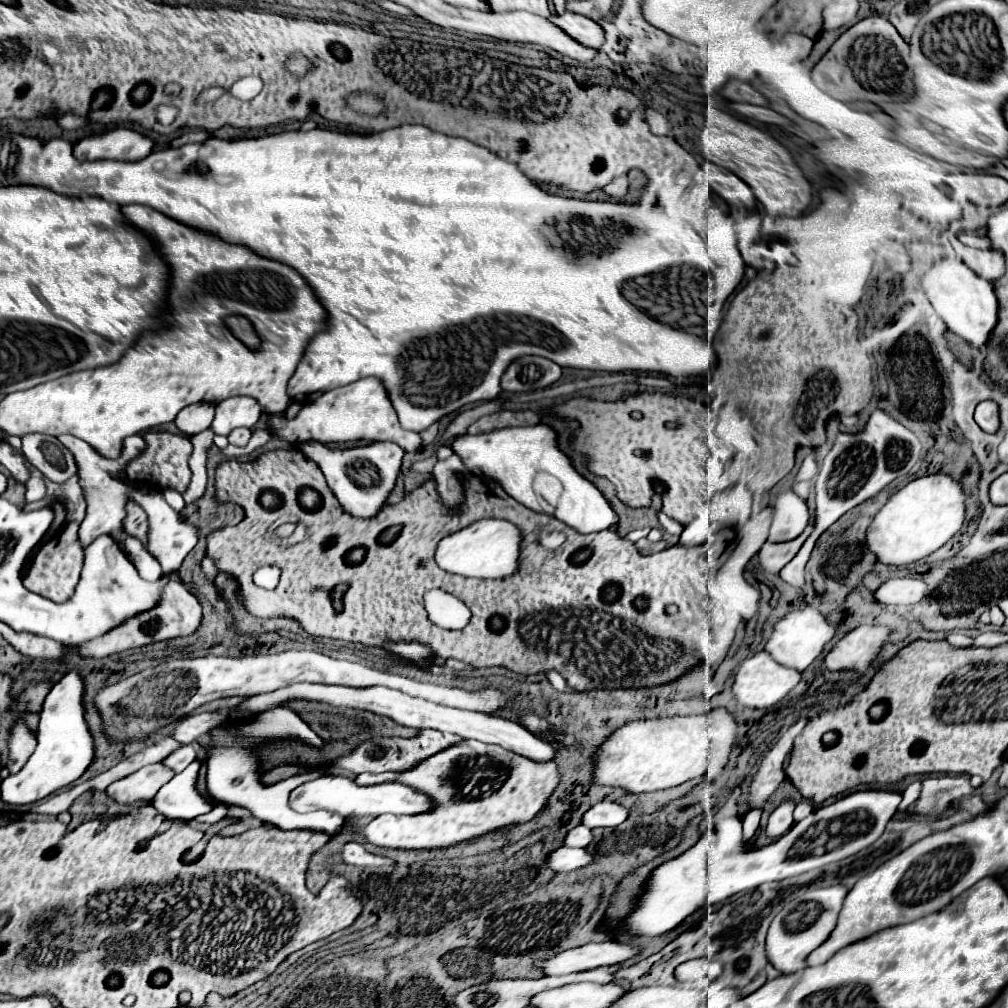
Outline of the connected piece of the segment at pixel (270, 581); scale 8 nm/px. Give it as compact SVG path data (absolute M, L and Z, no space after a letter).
M268 565L268 566L262 566L262 568L258 568L256 572L254 572L254 576L252 576L252 580L254 580L254 584L256 586L271 590L274 588L274 572L273 571L273 566Z

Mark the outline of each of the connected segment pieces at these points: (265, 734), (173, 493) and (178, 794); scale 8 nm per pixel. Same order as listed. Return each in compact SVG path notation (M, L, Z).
M280 706L280 708L272 708L266 712L260 712L236 726L218 726L210 732L210 744L208 744L208 794L216 800L216 802L228 802L228 804L236 804L242 808L248 808L252 812L252 816L256 816L258 820L272 824L280 830L310 830L310 832L326 832L328 836L336 836L342 830L344 818L340 814L332 814L326 810L320 810L316 814L296 814L290 806L288 806L288 796L290 792L308 782L308 780L316 780L320 778L320 774L326 774L326 762L314 764L310 770L290 776L286 780L280 780L278 784L272 786L262 786L260 784L260 776L262 776L262 756L260 750L264 746L270 744L286 744L286 742L296 742L302 746L310 746L310 748L324 748L322 738L290 708Z
M162 488L160 490L167 503L177 512L180 512L185 507L185 502L182 495L176 490L170 488Z
M194 760L186 770L176 774L168 784L160 788L160 792L152 800L152 806L164 816L186 822L202 814L208 814L212 806L196 788L198 770L200 770L200 762Z

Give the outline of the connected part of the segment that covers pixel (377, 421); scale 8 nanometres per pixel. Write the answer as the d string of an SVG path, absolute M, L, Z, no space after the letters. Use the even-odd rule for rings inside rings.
M374 376L324 392L314 402L304 404L298 416L292 420L288 420L282 414L272 414L270 424L274 432L288 444L302 444L310 440L322 444L350 442L350 440L392 440L400 444L400 448L404 448L406 452L418 452L422 442L418 434L400 428L396 410L388 398L388 390L384 390L380 378Z

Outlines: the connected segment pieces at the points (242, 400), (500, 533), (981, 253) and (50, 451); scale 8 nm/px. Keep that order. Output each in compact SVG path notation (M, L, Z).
M232 396L216 404L216 416L212 428L216 434L228 436L228 432L238 426L254 428L260 416L262 416L262 408L252 396Z
M480 520L452 536L446 536L436 548L436 562L442 570L474 576L474 578L497 579L516 574L520 562L522 532L518 526L506 520Z
M954 242L952 246L960 254L964 264L970 270L974 270L980 278L984 278L988 282L996 282L1004 274L1004 254L1002 252L998 252L998 250L976 250L976 248L968 248L960 242Z
M26 434L22 436L22 452L34 468L54 482L66 482L78 472L72 452L54 436Z

